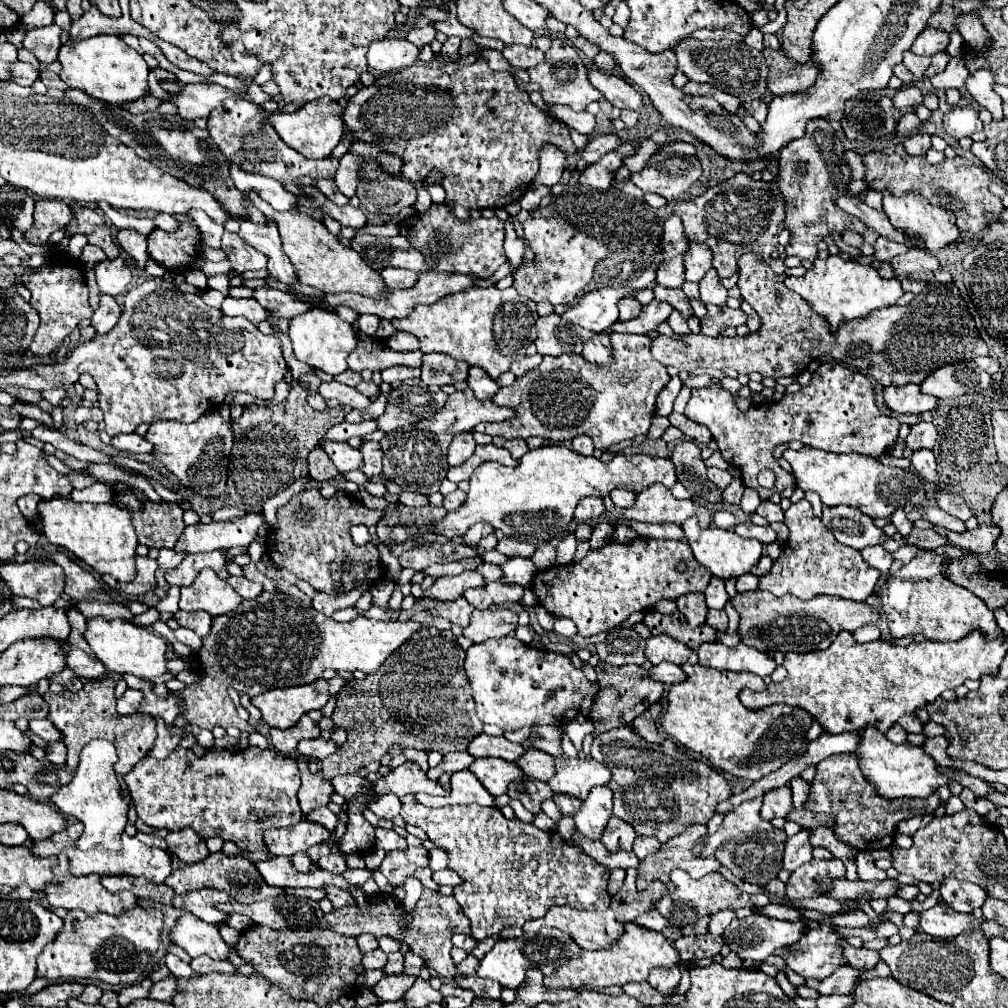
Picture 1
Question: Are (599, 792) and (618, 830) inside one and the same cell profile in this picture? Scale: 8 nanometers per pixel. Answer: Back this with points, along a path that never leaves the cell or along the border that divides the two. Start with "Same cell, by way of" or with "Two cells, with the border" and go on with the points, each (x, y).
Two cells, with the border (600, 839), (602, 831), (605, 829), (606, 823), (613, 816)

